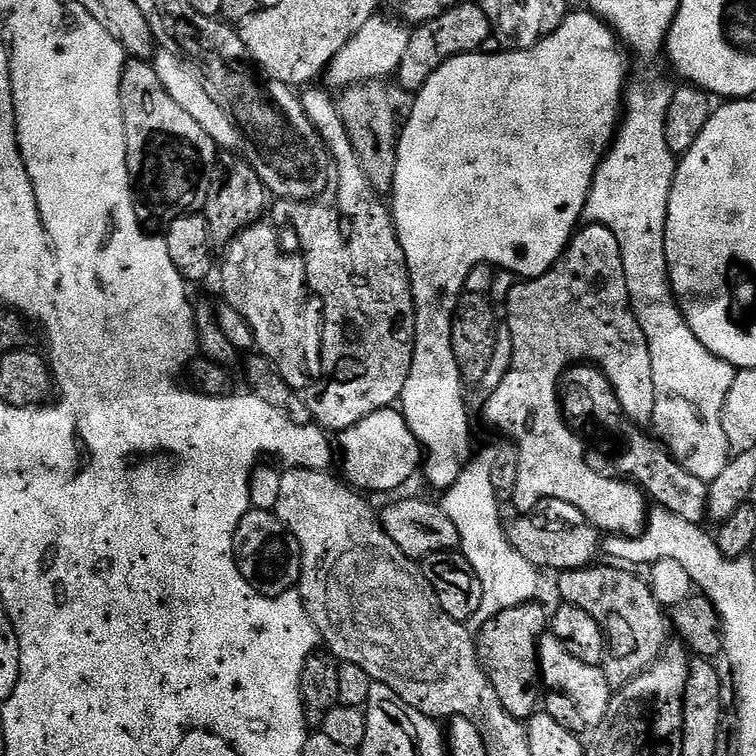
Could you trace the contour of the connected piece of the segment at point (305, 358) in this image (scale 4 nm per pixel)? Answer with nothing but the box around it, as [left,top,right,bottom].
[219,222,324,390]

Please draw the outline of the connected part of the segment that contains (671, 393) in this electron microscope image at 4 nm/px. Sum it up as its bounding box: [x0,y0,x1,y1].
[583,68,737,482]

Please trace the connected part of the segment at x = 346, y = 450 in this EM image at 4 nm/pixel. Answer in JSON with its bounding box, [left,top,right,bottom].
[338,406,422,493]

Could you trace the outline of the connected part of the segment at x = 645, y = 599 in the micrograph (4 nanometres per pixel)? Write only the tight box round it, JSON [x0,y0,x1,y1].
[556,566,670,689]

